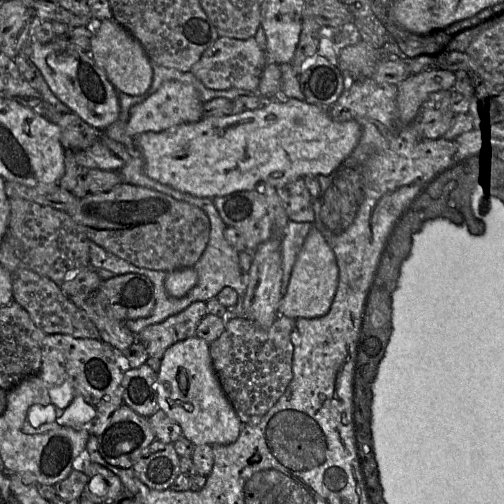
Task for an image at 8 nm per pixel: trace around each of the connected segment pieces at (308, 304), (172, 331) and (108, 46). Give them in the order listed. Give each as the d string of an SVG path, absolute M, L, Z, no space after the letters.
M313 226L294 264L287 292L278 307L279 315L292 319L326 315L336 294L338 281L339 268L335 254L321 232Z
M203 301L190 304L182 312L172 315L158 324L152 324L135 334L150 358L161 359L173 344L195 337L200 321L208 314Z
M114 19L102 20L97 24L91 40L91 54L118 92L139 96L149 90L153 80L152 62L141 44Z

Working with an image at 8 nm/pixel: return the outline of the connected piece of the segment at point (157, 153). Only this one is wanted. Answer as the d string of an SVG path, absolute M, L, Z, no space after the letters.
M280 94L254 110L205 117L161 132L146 132L134 137L134 142L143 157L148 177L181 192L214 199L252 190L259 183L279 189L306 176L329 176L354 151L361 135L362 128L358 122L334 120L322 106Z

